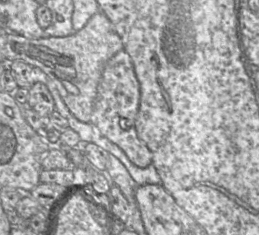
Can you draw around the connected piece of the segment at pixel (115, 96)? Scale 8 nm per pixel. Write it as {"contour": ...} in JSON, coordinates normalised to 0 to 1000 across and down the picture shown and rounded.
{"contour":[[[471,209],[413,260],[398,294],[347,523],[371,536],[398,579],[459,621],[514,698],[560,715],[587,698],[591,660],[525,557],[537,447],[541,362],[506,243]]]}

